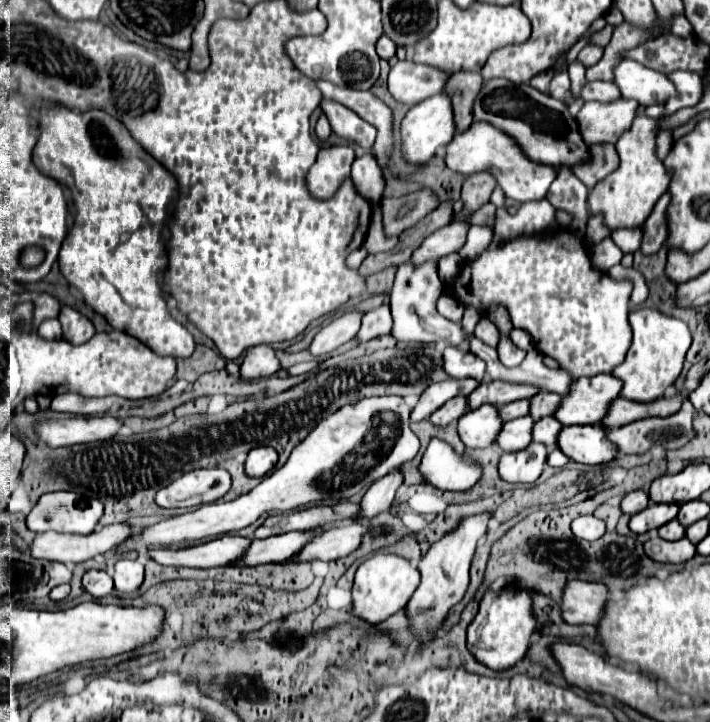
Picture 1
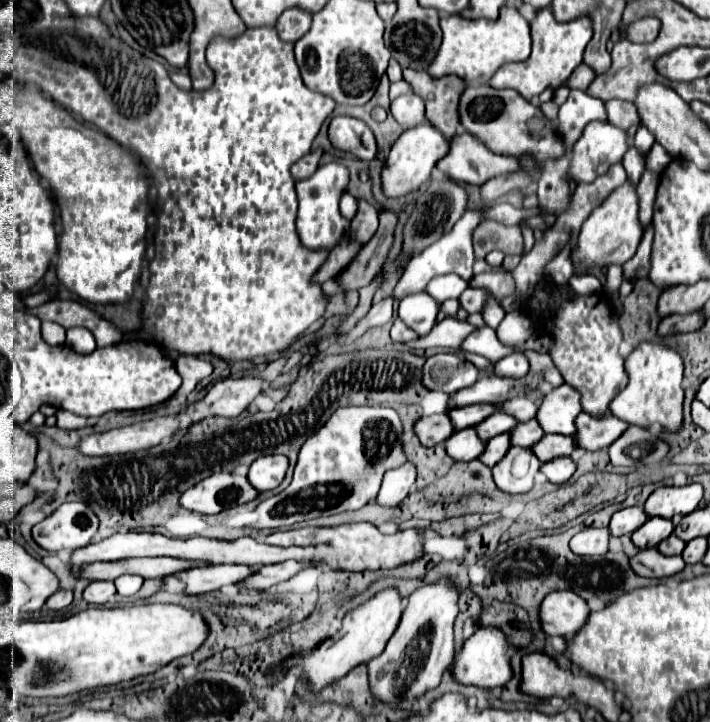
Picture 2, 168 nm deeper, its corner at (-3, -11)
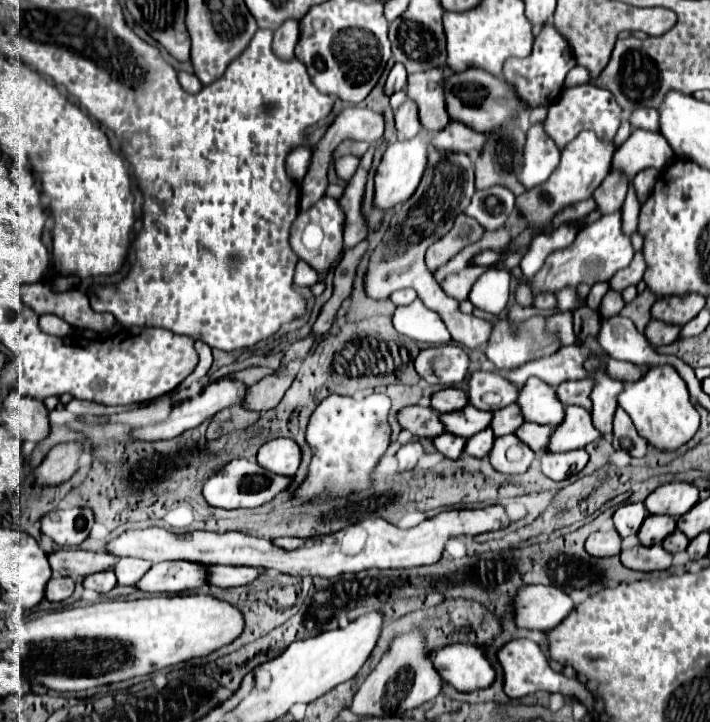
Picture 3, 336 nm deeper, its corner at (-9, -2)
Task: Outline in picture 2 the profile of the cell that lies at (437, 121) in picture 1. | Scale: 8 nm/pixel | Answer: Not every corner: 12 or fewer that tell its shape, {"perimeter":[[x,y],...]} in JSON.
{"perimeter":[[430,123],[406,129],[382,167],[398,199],[428,183],[448,141]]}

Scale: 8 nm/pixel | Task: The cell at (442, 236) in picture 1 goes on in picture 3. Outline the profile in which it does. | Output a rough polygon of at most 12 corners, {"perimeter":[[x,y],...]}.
{"perimeter":[[544,122],[526,132],[518,180],[544,184],[560,162],[560,150]]}

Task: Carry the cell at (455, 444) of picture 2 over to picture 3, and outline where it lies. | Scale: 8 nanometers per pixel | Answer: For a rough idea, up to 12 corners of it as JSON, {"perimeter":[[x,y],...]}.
{"perimeter":[[450,432],[434,438],[446,458],[460,458],[466,438]]}

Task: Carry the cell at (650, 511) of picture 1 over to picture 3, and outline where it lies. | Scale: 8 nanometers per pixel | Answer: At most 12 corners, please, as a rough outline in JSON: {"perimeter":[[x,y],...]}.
{"perimeter":[[650,514],[640,526],[644,546],[660,544],[674,530],[672,516]]}

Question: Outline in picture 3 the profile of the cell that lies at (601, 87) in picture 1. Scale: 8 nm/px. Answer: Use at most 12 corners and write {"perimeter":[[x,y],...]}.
{"perimeter":[[636,108],[628,114],[634,128],[658,130],[658,110]]}

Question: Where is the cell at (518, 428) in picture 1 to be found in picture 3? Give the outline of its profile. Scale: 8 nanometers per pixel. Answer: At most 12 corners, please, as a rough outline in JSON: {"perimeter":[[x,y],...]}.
{"perimeter":[[482,430],[466,442],[466,454],[486,458],[494,446],[494,432]]}

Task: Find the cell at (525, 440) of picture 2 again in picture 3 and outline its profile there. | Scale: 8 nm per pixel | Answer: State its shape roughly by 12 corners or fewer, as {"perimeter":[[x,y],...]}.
{"perimeter":[[518,404],[496,410],[496,436],[514,434],[524,424]]}

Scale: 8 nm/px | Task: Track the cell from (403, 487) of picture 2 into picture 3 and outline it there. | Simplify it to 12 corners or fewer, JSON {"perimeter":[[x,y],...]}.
{"perimeter":[[420,442],[404,444],[396,452],[398,472],[412,470],[424,448]]}

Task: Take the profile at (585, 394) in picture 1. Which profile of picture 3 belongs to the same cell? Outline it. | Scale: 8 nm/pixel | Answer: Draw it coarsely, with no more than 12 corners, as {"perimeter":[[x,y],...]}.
{"perimeter":[[538,378],[526,382],[518,404],[526,422],[558,426],[566,404]]}

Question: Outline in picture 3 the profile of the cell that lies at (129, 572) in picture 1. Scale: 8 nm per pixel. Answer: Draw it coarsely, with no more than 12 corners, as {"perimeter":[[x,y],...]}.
{"perimeter":[[122,558],[114,566],[118,584],[132,586],[150,570],[150,562]]}

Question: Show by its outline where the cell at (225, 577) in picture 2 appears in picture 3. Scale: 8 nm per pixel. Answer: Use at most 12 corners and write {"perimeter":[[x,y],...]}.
{"perimeter":[[190,560],[152,564],[144,592],[186,592],[208,584],[208,566]]}

